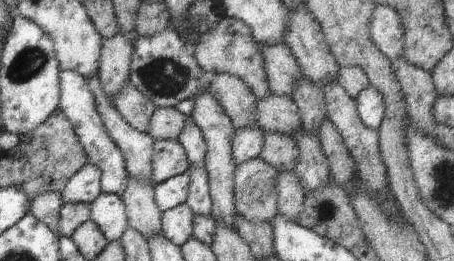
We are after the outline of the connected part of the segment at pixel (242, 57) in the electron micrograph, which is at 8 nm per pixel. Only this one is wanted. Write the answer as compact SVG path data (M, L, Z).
M226 16L215 28L205 33L191 50L207 75L227 73L239 77L257 99L266 99L271 94L264 69L263 53L254 43L249 26L242 20Z

